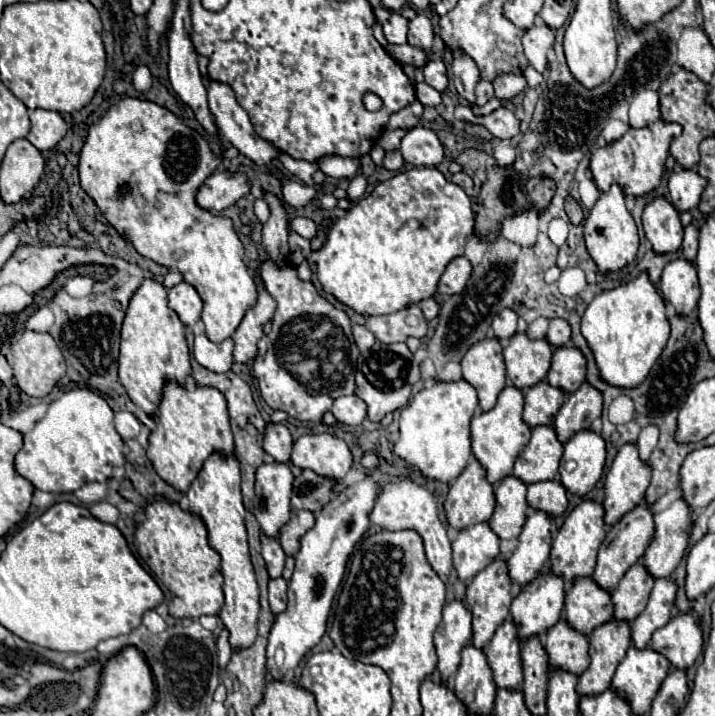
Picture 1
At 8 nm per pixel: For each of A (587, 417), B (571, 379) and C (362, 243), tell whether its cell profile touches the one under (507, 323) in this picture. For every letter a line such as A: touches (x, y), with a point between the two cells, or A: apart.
A: apart
B: apart
C: apart

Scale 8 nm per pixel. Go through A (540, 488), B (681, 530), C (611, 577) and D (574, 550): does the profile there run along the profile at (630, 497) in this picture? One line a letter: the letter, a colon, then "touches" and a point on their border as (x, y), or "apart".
A: apart
B: apart
C: touches (626, 511)
D: touches (604, 515)

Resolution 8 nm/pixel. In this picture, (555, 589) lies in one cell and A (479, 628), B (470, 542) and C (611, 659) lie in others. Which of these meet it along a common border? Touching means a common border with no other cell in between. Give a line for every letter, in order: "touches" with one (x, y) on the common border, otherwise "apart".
A: touches (510, 606)
B: apart
C: apart

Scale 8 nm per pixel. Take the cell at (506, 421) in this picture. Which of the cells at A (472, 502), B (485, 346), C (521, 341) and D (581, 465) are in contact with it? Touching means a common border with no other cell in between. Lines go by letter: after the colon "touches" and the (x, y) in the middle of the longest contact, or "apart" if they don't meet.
A: touches (484, 470)
B: touches (496, 400)
C: touches (515, 386)
D: apart

